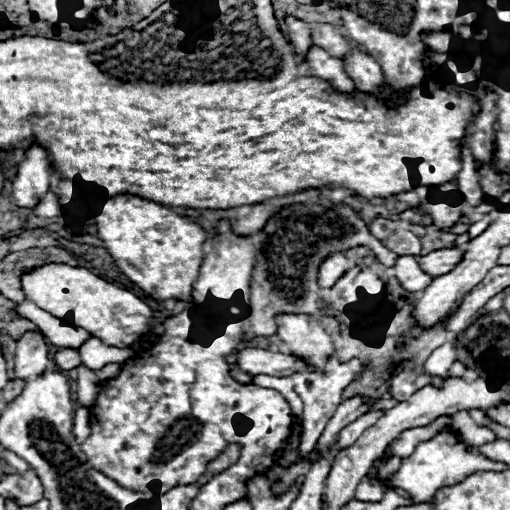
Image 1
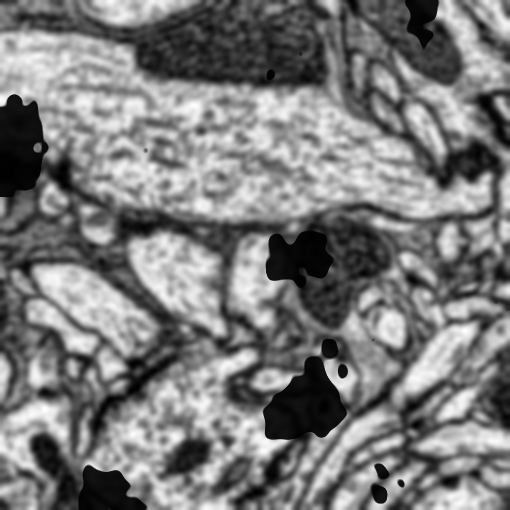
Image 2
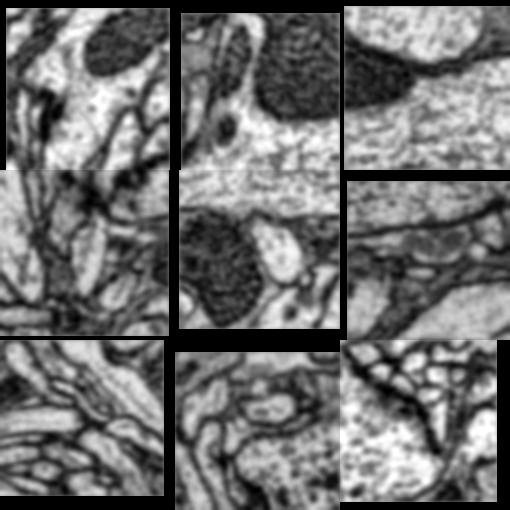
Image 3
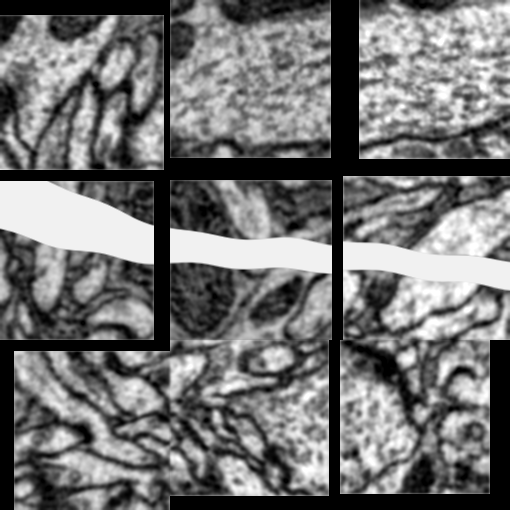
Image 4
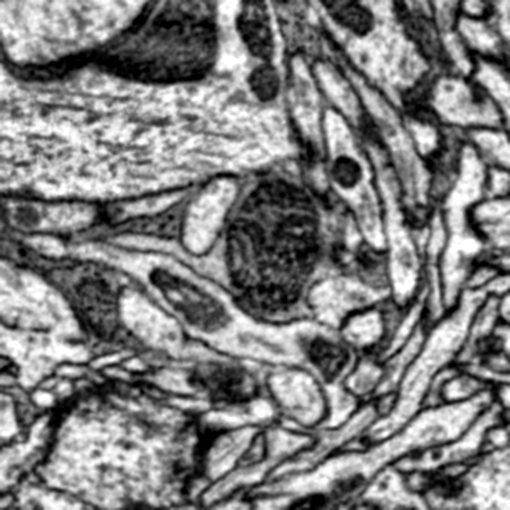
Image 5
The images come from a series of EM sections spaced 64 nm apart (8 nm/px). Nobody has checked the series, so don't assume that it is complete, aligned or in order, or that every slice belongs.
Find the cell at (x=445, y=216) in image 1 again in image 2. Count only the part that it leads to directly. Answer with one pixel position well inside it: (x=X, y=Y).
(x=480, y=229)

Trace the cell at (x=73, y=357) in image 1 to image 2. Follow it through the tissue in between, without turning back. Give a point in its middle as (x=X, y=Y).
(x=72, y=367)

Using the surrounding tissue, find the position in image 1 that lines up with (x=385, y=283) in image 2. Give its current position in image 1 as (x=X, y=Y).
(x=356, y=254)

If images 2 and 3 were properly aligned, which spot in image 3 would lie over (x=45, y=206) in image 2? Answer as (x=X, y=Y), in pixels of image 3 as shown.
(x=495, y=226)

